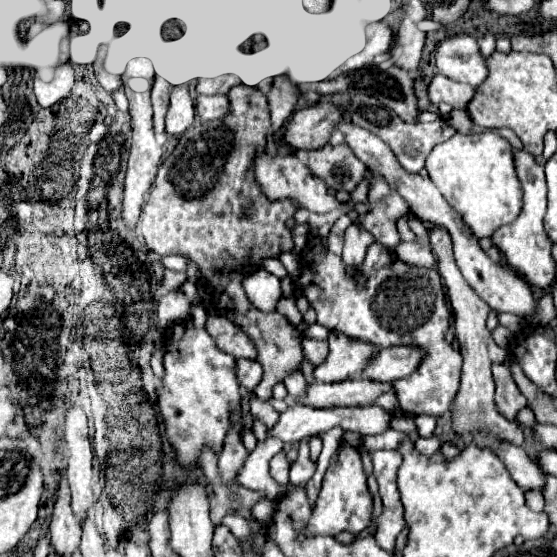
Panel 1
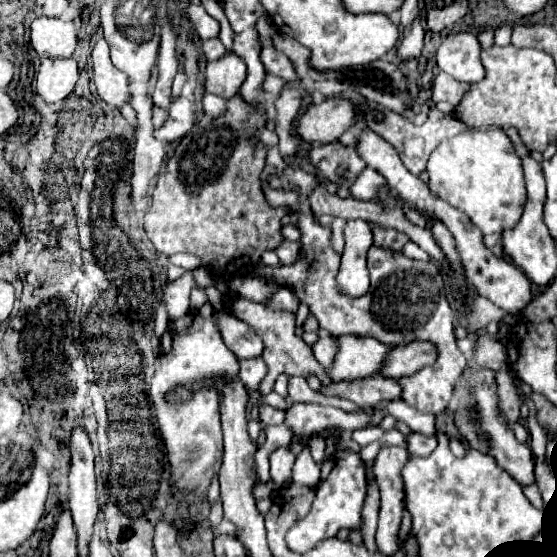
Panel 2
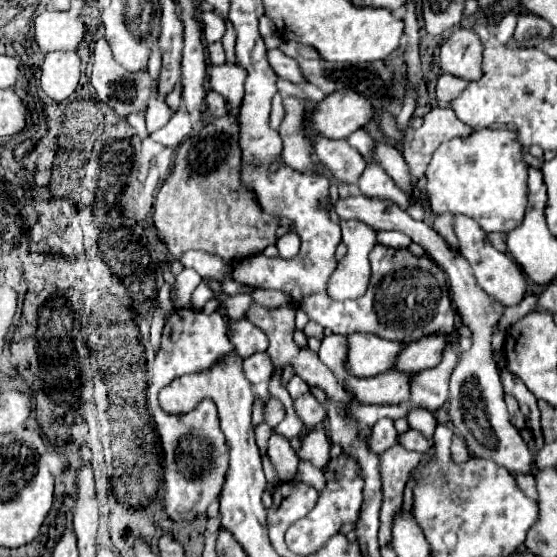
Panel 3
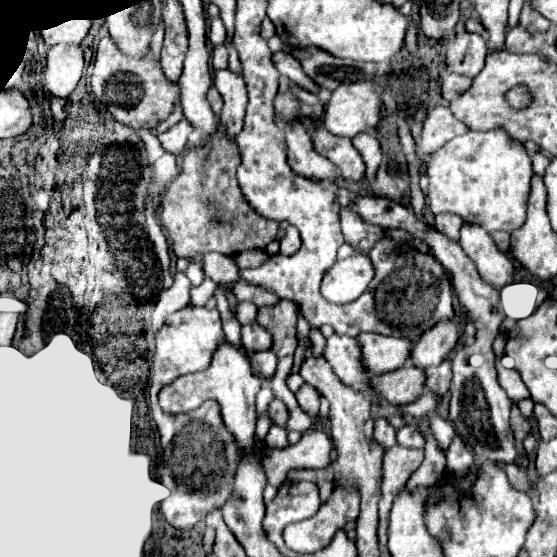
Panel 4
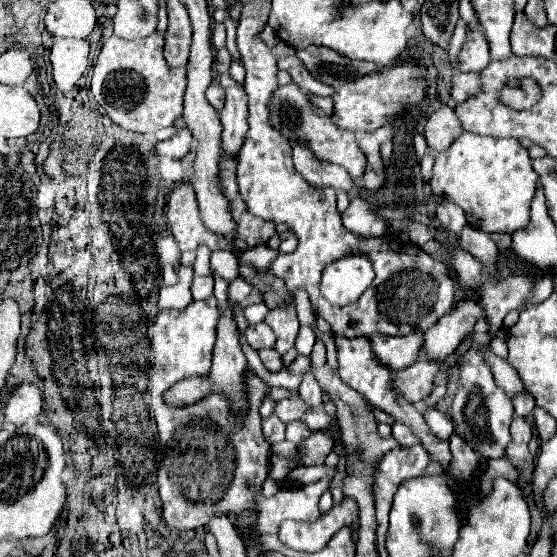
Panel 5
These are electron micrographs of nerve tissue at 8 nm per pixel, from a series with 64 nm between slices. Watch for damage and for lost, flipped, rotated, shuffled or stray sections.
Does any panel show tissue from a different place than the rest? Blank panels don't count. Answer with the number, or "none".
none

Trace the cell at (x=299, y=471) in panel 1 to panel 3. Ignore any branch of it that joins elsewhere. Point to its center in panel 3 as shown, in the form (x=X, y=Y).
(x=310, y=475)

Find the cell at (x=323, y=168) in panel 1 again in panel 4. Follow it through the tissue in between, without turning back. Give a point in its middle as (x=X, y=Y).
(x=341, y=151)

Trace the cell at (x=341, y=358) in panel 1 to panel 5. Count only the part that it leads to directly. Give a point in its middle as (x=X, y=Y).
(x=397, y=353)

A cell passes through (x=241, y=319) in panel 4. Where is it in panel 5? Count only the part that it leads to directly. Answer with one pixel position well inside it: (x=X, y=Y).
(x=255, y=314)

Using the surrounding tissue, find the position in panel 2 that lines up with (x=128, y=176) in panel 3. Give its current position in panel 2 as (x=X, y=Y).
(x=128, y=176)

